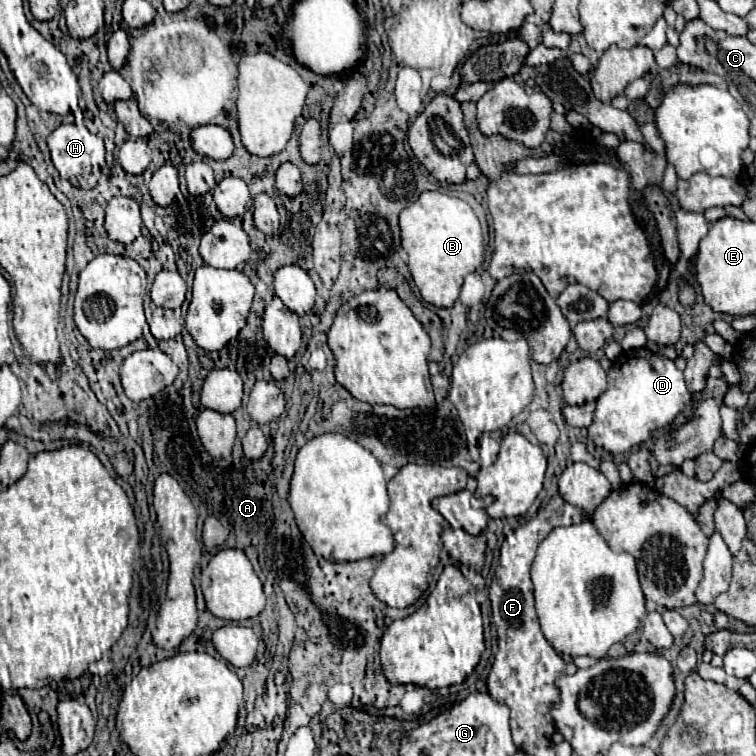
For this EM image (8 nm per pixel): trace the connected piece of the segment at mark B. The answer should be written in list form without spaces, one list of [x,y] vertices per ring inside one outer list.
[[[424,191],[416,203],[400,213],[402,249],[408,255],[408,269],[426,303],[452,307],[458,299],[464,275],[476,271],[484,261],[480,221],[472,207],[440,191]]]

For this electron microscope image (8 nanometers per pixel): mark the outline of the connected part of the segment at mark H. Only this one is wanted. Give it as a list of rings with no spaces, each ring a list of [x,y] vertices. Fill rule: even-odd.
[[[58,125],[46,139],[50,153],[52,153],[52,163],[58,169],[60,177],[68,179],[74,187],[80,189],[92,189],[100,175],[102,175],[102,161],[104,161],[104,141],[96,135],[92,135],[84,125]]]

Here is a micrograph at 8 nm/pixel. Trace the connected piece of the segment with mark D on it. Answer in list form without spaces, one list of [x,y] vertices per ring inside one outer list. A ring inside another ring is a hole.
[[[648,349],[624,351],[608,369],[608,389],[596,401],[596,415],[588,427],[588,437],[612,455],[630,451],[634,445],[644,443],[654,429],[670,425],[691,399],[684,373],[674,361]]]

